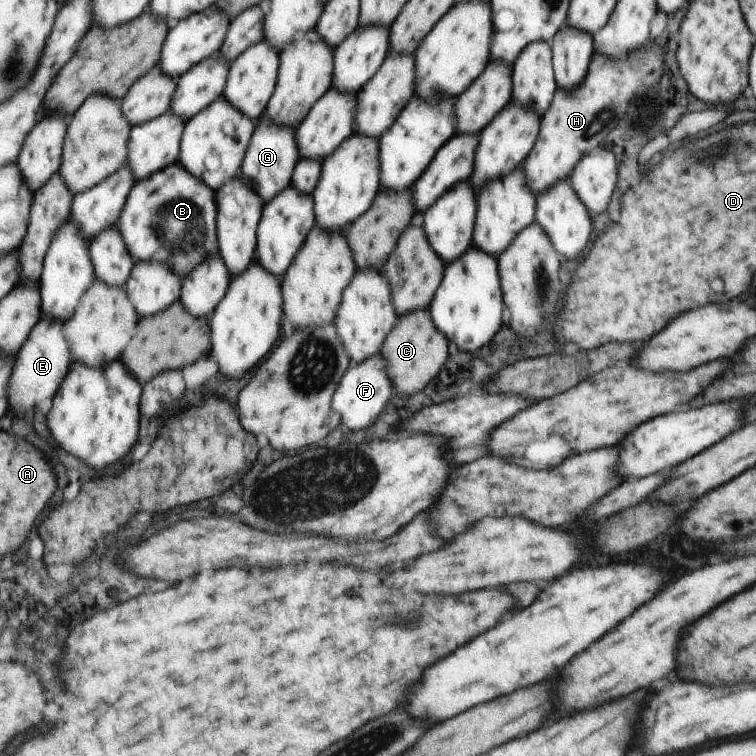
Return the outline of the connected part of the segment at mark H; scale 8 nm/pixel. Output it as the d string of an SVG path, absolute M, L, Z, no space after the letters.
M651 40L651 44L635 48L618 58L593 54L583 82L569 92L561 88L555 92L550 108L541 117L542 126L539 127L534 147L522 162L523 176L527 176L527 186L535 192L535 196L545 192L555 182L568 178L579 159L601 146L611 128L627 112L627 104L661 82L661 70L665 64L661 60L661 48L666 49Z

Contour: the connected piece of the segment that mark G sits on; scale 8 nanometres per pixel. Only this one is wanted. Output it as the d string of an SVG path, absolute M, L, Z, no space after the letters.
M262 115L255 122L253 134L244 154L241 176L245 186L257 192L263 203L267 203L278 196L283 188L290 186L295 163L300 157L299 152L296 152L294 125L273 124L271 120L263 118Z

